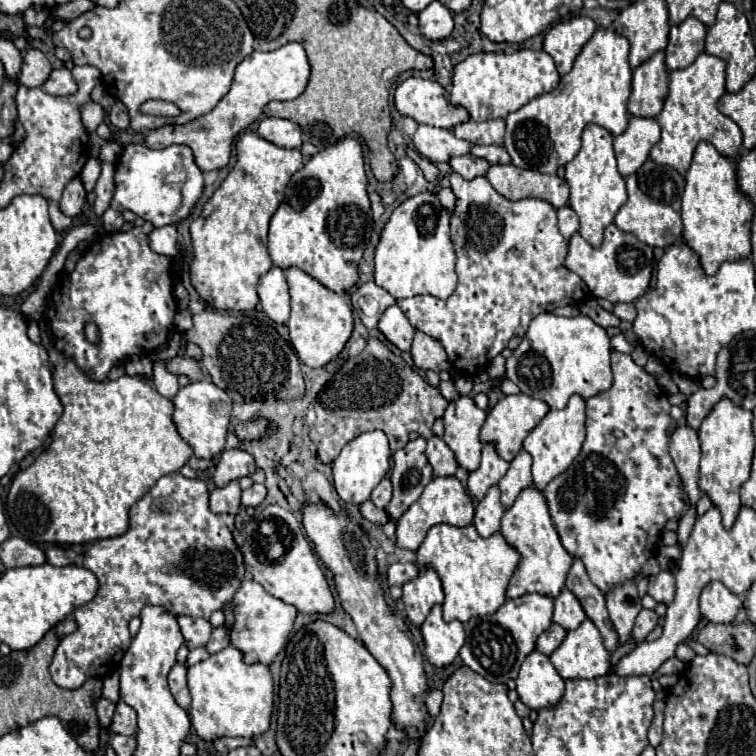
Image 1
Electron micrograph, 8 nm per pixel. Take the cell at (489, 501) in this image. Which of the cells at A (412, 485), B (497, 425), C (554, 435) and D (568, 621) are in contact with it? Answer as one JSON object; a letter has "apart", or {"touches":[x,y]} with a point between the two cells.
{"A":"apart","B":"apart","C":"apart","D":"apart"}

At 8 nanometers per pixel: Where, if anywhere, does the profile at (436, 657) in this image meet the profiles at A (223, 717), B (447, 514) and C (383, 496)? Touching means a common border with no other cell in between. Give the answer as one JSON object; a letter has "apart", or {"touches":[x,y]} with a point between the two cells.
{"A":"apart","B":"apart","C":"apart"}

